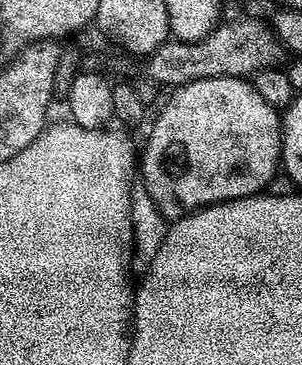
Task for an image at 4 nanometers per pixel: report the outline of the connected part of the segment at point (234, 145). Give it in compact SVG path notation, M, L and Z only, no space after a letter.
M206 77L190 81L188 85L180 85L174 90L175 93L163 105L163 110L155 117L151 125L151 134L147 137L147 146L141 149L141 184L147 189L153 203L159 208L160 214L166 219L175 219L180 216L181 210L194 211L206 209L209 205L220 205L223 201L242 201L245 197L253 197L262 194L267 185L273 179L275 173L280 172L281 158L283 156L283 130L281 128L280 110L269 107L265 99L255 89L250 80L241 77Z

